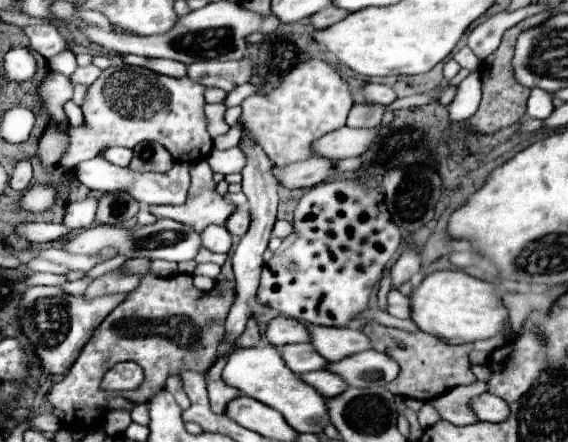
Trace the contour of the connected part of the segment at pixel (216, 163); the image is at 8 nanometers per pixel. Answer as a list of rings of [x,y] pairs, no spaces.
[[[233,146],[229,150],[221,150],[221,152],[209,152],[207,156],[207,162],[209,166],[215,170],[215,172],[221,172],[221,174],[233,174],[233,172],[241,172],[243,166],[245,166],[245,154],[241,154],[241,148],[239,146]]]

